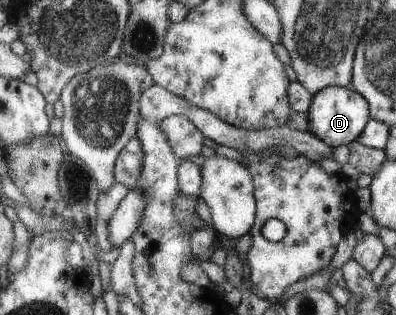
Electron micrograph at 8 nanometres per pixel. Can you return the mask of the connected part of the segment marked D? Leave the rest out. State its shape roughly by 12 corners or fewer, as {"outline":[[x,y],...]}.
{"outline":[[349,87],[312,95],[307,131],[331,148],[350,144],[370,120]]}

